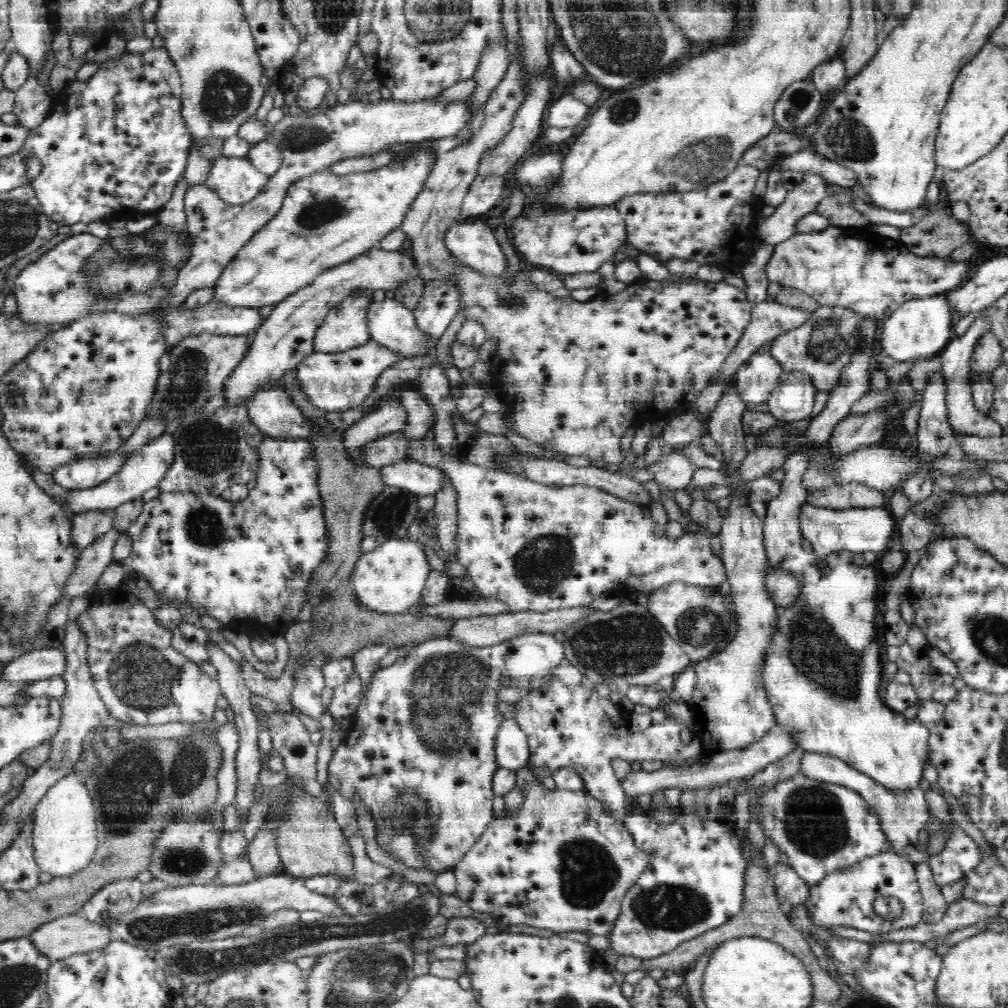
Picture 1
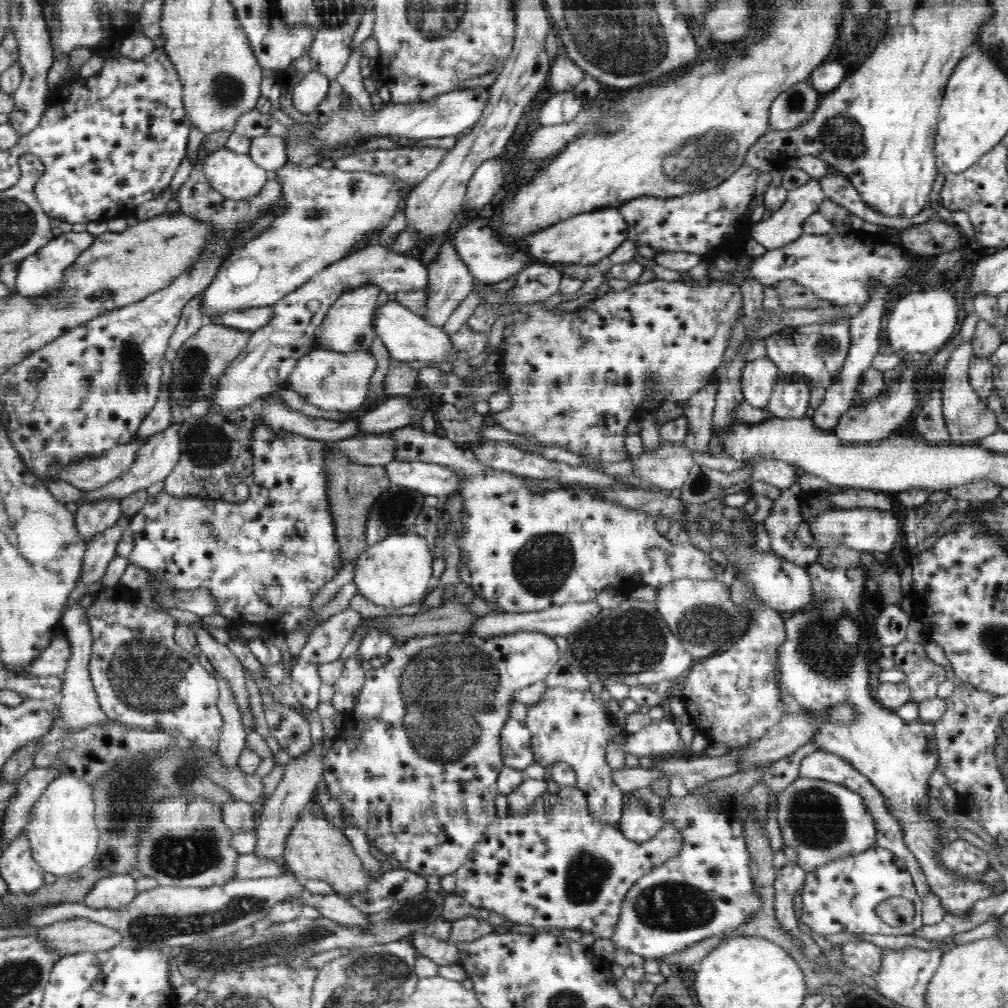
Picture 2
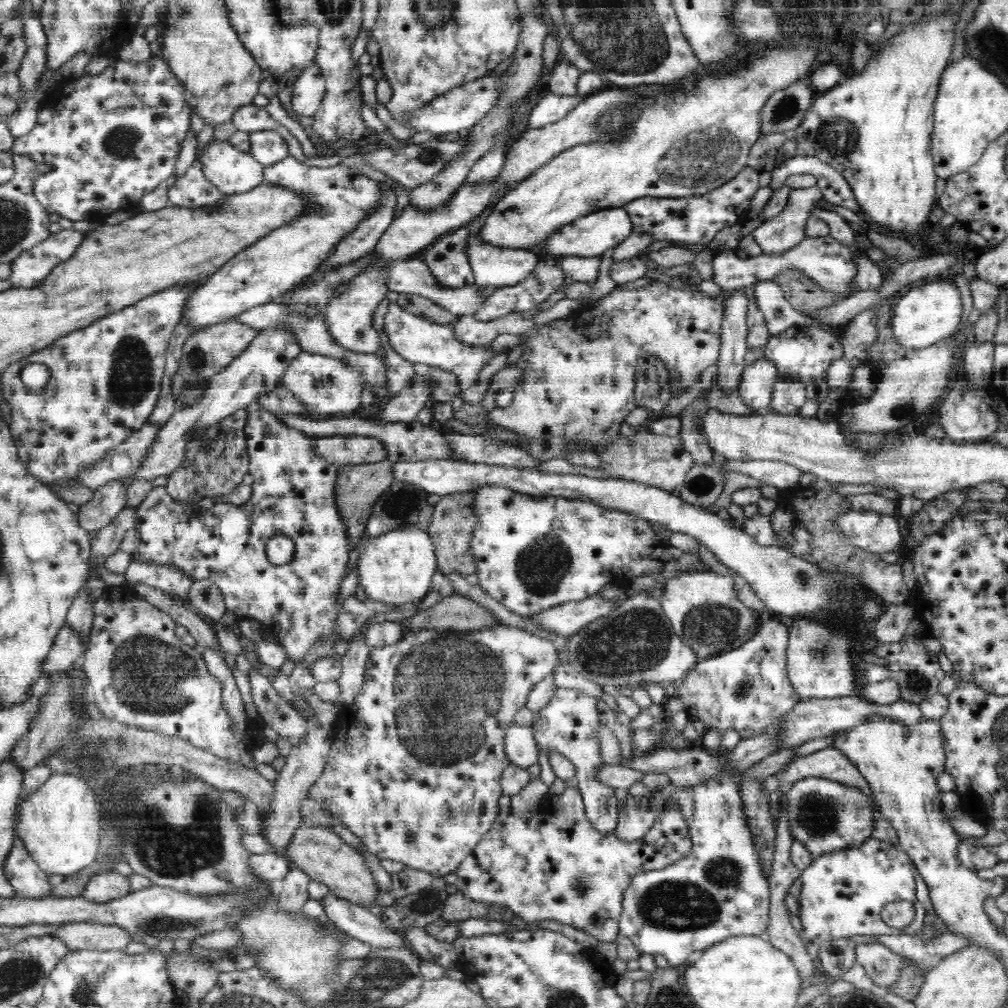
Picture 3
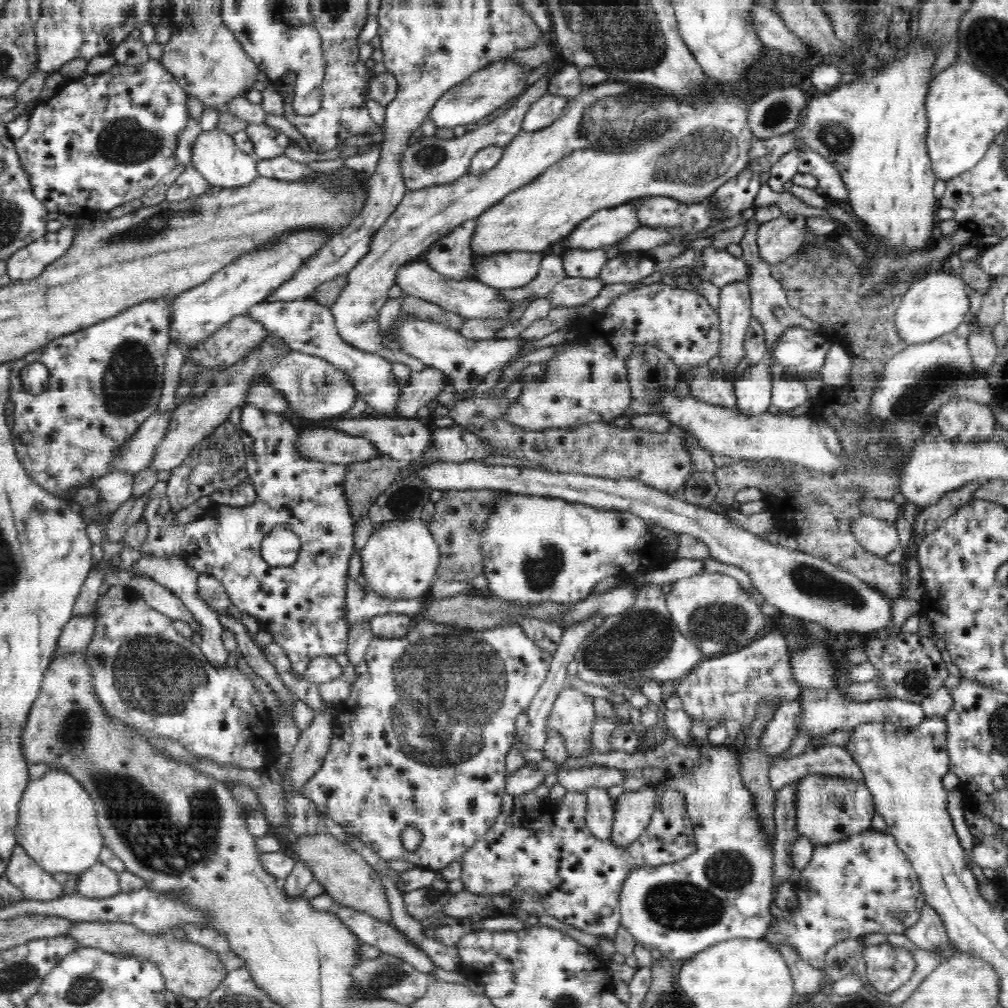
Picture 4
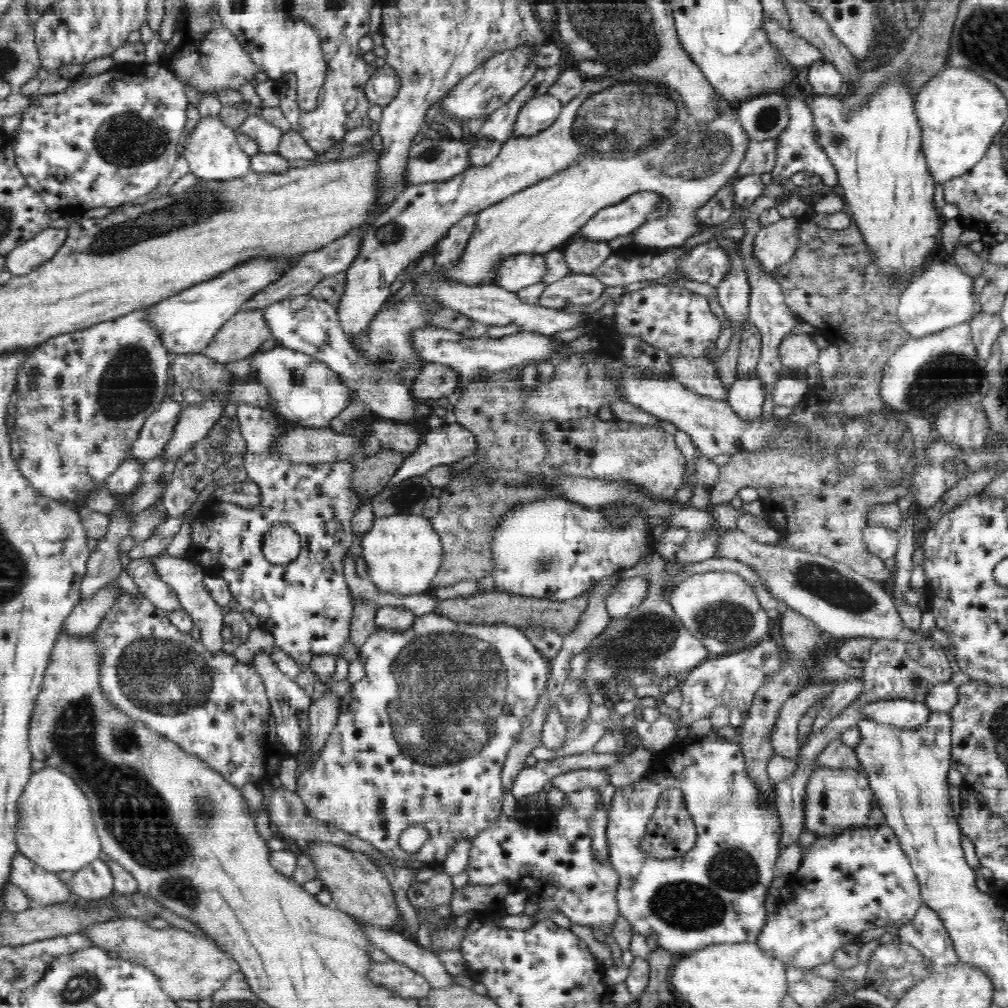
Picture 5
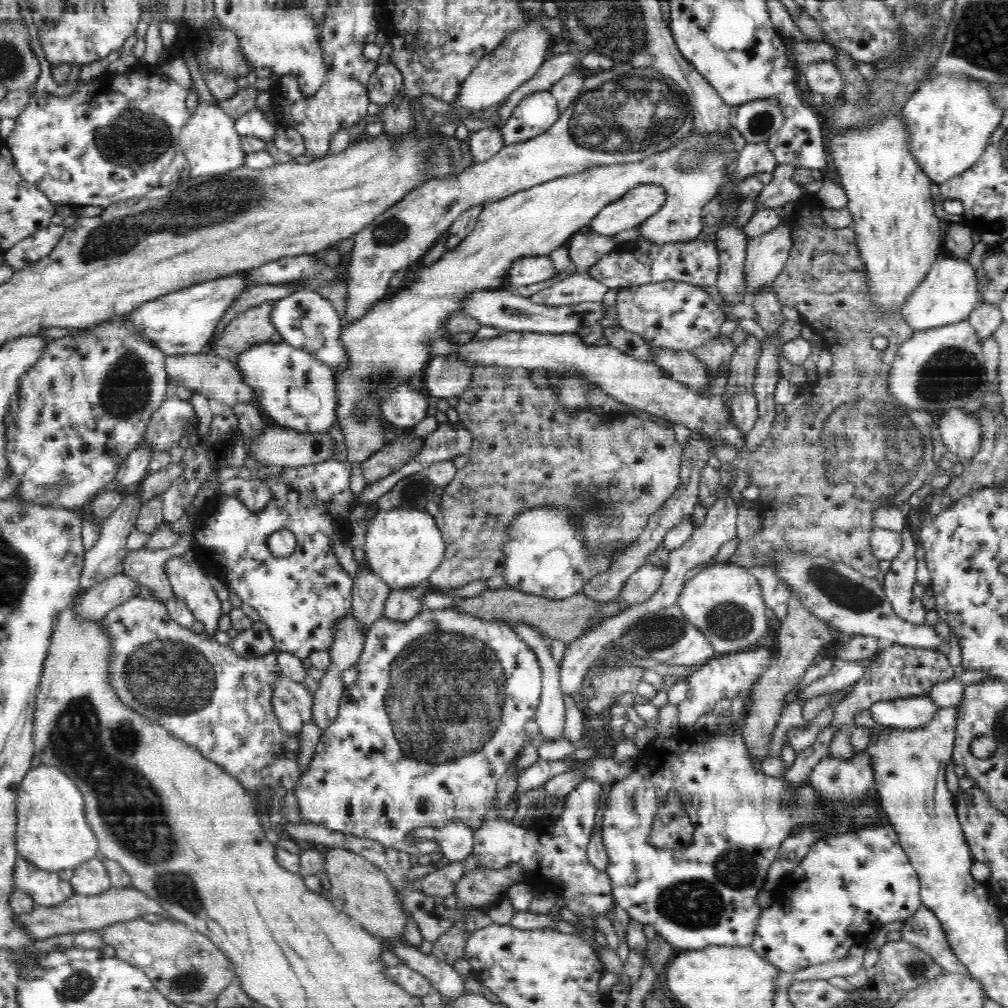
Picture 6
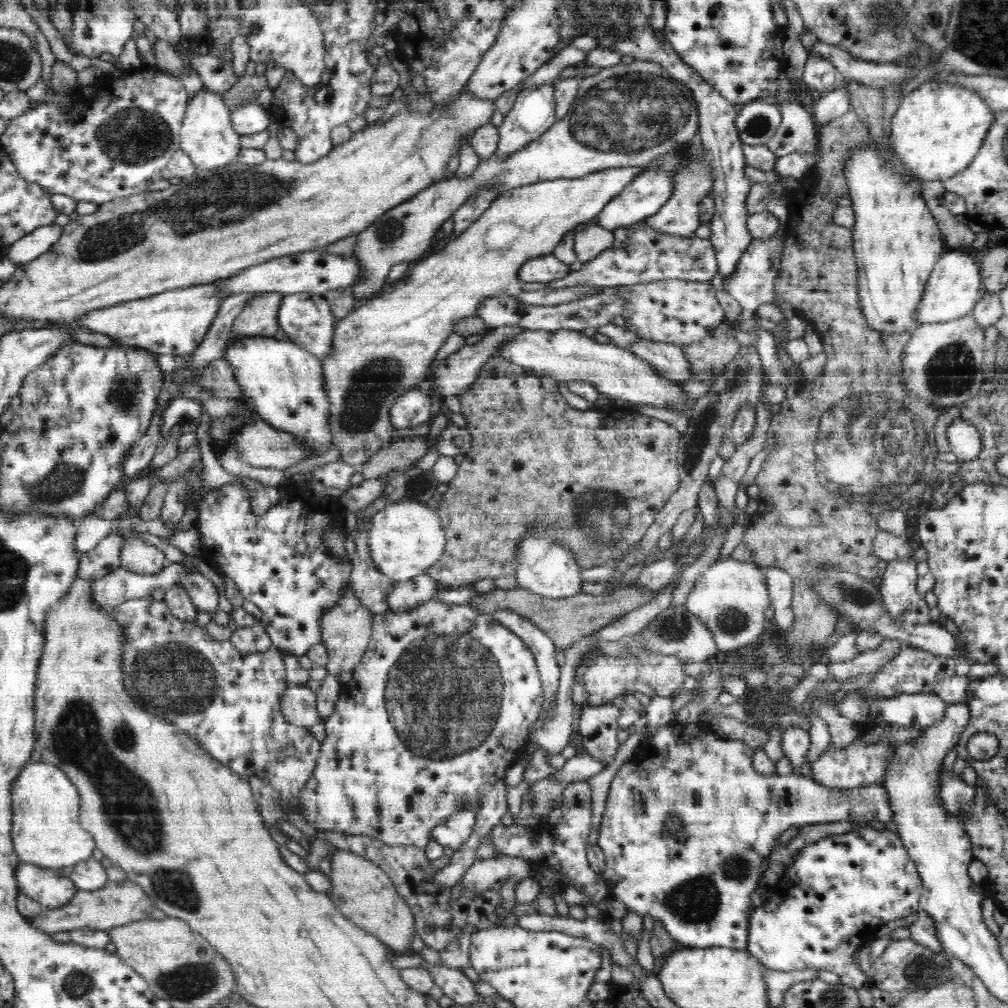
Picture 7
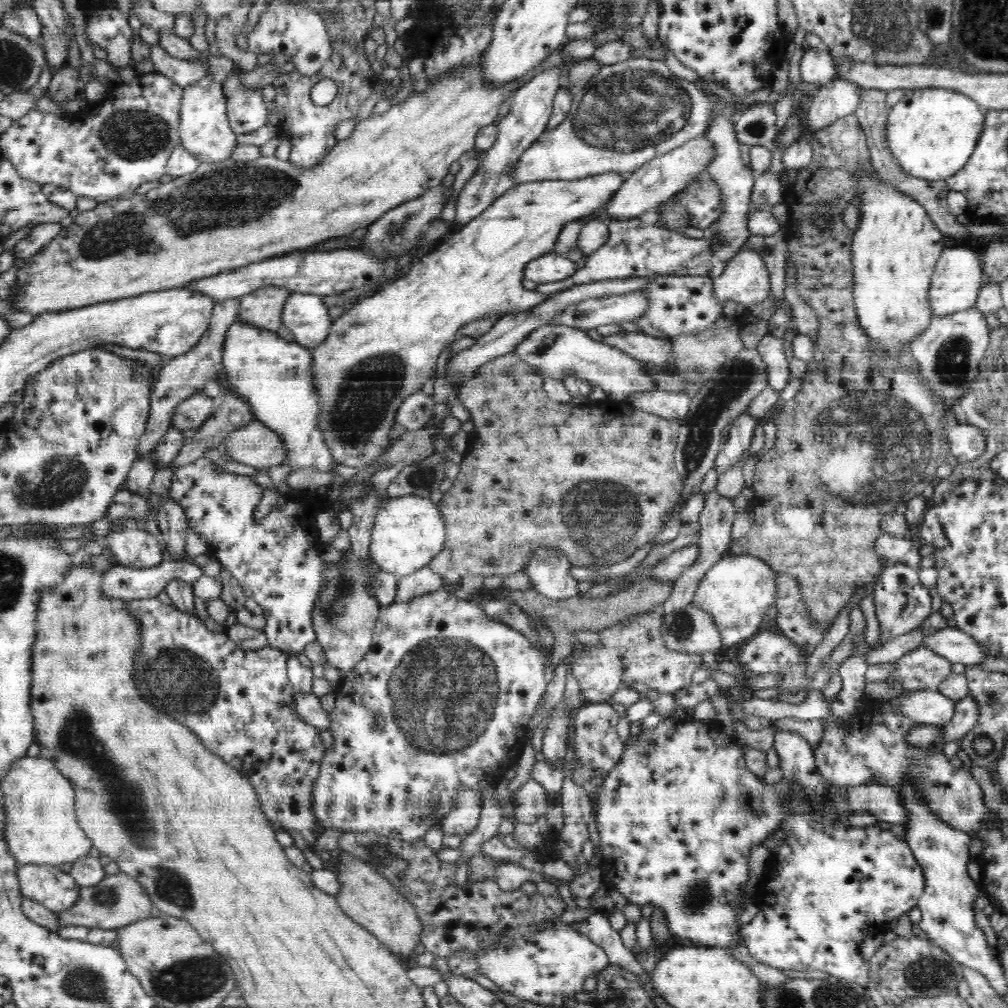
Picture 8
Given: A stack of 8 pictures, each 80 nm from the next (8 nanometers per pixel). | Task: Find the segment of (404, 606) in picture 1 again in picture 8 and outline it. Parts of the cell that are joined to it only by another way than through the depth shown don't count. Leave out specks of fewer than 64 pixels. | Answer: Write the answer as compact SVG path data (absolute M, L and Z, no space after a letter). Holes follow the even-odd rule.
M418 495L389 497L377 511L369 547L372 561L390 576L406 577L430 562L444 550L444 519L430 498Z

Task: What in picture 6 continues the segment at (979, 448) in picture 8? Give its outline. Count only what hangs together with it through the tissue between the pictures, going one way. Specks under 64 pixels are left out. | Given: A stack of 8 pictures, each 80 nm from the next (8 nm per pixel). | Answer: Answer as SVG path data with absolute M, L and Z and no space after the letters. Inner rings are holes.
M952 408L942 413L938 428L941 431L944 445L962 460L971 460L980 450L982 427L972 417L971 412Z

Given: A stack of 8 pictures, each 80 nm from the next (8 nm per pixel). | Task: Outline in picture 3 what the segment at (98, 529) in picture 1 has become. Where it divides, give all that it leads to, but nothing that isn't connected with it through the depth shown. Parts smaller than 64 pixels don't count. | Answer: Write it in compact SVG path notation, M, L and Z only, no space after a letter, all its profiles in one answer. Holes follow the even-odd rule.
M110 480L94 491L88 504L82 505L78 512L78 523L85 531L94 534L99 528L114 520L126 506L126 480Z

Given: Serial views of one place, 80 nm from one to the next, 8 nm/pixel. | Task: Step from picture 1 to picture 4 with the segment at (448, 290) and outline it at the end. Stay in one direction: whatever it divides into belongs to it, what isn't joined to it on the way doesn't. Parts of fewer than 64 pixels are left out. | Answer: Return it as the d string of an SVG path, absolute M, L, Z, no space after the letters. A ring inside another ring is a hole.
M474 218L466 220L464 226L456 226L450 233L434 242L423 259L447 280L474 279L473 252L468 252L468 240L472 240L476 227L477 219Z

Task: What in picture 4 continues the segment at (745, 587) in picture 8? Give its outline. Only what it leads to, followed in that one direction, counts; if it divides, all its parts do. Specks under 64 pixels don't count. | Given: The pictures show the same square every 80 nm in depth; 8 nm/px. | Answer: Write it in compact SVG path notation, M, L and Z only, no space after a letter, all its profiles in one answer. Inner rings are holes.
M704 571L690 578L681 578L669 586L665 591L665 604L678 632L688 637L706 658L714 657L748 646L769 624L761 606L746 592L728 574Z

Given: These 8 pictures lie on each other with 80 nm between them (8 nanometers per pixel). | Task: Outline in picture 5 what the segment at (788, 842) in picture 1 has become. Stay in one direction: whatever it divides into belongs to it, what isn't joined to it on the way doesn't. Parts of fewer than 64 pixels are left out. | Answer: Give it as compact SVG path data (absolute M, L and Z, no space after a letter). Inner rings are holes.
M816 769L808 780L804 794L804 828L816 834L817 840L830 838L864 826L870 816L873 792L864 769Z

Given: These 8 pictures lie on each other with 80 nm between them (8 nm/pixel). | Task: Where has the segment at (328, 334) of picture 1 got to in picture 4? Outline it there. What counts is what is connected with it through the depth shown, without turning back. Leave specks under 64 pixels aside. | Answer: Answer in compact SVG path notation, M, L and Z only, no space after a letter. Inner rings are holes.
M602 82L590 88L583 88L581 93L568 101L562 114L550 126L536 131L521 130L506 146L503 146L503 153L497 165L491 171L485 173L466 173L458 181L451 185L435 185L432 188L424 187L416 190L408 190L402 198L402 202L396 206L396 210L374 231L370 250L360 259L360 262L347 273L347 283L330 307L334 328L340 333L341 340L345 344L352 345L353 348L376 353L386 360L400 362L409 366L416 373L417 358L410 357L402 353L400 349L388 349L382 343L380 326L378 325L378 315L380 308L388 300L388 290L393 285L396 278L397 268L412 260L423 259L424 254L434 242L450 233L456 226L466 222L466 220L477 219L489 207L495 206L504 196L510 192L518 190L525 183L532 182L537 175L548 170L558 159L565 155L572 154L574 150L582 150L584 145L601 145L608 150L620 150L620 146L626 144L635 132L636 122L639 119L641 108L648 107L654 113L659 108L662 100L648 100L648 94L656 97L660 89L653 86L620 86L620 82Z

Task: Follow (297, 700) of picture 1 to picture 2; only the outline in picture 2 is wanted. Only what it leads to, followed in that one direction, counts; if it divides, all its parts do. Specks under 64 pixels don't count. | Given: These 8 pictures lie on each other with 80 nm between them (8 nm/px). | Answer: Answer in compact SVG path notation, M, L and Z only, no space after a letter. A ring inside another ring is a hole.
M354 608L348 609L346 612L338 612L314 628L310 633L308 642L298 653L297 659L291 668L289 679L290 683L292 683L292 691L296 694L296 699L310 711L316 712L318 703L321 702L319 690L323 683L318 674L318 667L321 664L340 658L340 653L344 650L344 646L348 644L349 632L353 630L353 627L358 622L360 622L360 613L354 610Z

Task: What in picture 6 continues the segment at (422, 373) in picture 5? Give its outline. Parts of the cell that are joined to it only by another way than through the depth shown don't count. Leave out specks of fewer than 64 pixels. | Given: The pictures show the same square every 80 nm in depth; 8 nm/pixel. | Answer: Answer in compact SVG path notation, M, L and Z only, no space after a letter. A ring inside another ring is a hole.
M433 358L425 367L421 391L441 399L458 398L472 382L470 371L459 358Z

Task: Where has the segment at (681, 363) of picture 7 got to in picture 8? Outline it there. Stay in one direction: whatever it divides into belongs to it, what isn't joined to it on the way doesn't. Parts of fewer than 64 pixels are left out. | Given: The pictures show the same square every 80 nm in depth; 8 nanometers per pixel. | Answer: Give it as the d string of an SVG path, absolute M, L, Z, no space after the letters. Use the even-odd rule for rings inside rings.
M642 332L614 333L603 336L602 342L608 346L618 347L632 358L637 358L644 362L654 362L657 370L665 372L666 362L673 363L670 344L668 340L650 337Z

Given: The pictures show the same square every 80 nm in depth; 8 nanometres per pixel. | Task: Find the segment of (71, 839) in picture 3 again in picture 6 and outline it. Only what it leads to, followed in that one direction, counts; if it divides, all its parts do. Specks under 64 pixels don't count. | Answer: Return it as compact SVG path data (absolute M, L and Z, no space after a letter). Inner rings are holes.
M42 764L32 767L20 784L15 805L15 843L19 856L50 872L76 869L96 857L99 842L87 821L82 791L64 771Z

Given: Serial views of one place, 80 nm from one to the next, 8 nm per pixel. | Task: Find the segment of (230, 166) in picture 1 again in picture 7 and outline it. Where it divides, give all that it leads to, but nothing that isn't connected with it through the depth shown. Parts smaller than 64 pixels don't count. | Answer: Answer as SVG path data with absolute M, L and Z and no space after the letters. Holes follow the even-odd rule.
M202 87L187 102L187 114L179 130L180 148L197 169L214 170L226 168L239 156L241 149L241 134L233 127L230 110L222 100L221 94Z

